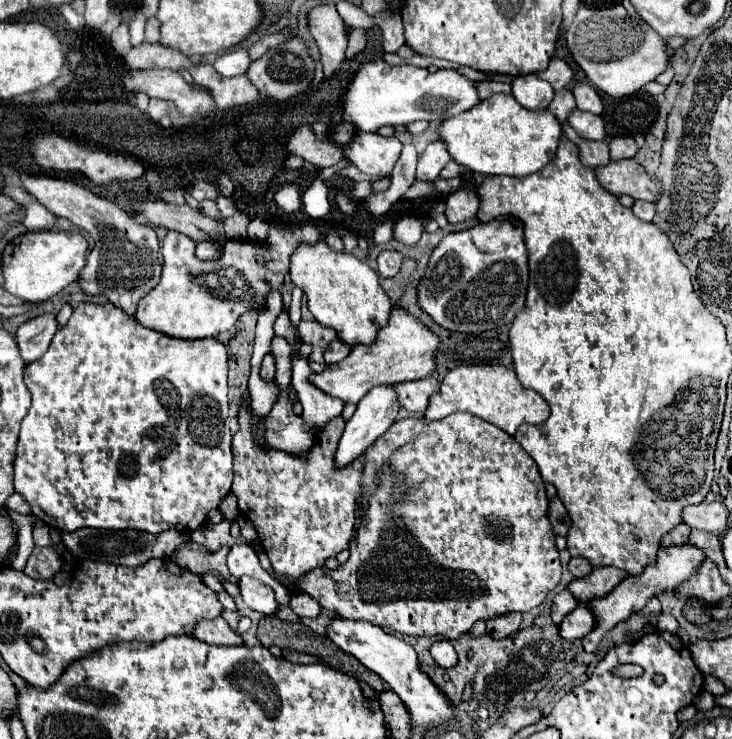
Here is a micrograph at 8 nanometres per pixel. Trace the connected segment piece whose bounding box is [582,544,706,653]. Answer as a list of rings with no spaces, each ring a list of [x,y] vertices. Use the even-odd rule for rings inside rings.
[[[692,544],[664,546],[664,548],[658,550],[658,560],[654,564],[646,566],[642,574],[624,578],[608,596],[592,600],[588,604],[588,607],[591,608],[594,615],[598,616],[598,618],[596,618],[596,628],[592,630],[592,634],[588,634],[588,636],[582,638],[582,646],[584,646],[585,652],[595,652],[596,646],[602,640],[602,636],[606,634],[606,630],[610,630],[618,622],[626,620],[630,614],[642,610],[650,598],[654,598],[654,596],[658,596],[662,592],[674,592],[680,584],[688,582],[700,570],[700,566],[704,564],[704,560],[706,560],[706,554],[700,552],[698,546],[692,546]]]

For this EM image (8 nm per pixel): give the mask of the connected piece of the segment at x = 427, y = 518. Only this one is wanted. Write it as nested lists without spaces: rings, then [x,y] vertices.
[[[454,412],[442,420],[426,420],[426,418],[404,418],[394,422],[366,452],[366,468],[362,476],[362,514],[360,526],[356,530],[354,544],[350,544],[350,558],[336,570],[314,568],[304,576],[304,592],[310,594],[322,608],[336,612],[346,620],[364,620],[376,624],[384,630],[394,630],[410,636],[444,636],[444,638],[460,638],[468,632],[478,620],[488,622],[494,616],[504,616],[510,612],[528,612],[540,606],[546,596],[560,582],[562,566],[558,558],[558,550],[554,546],[554,534],[548,522],[548,498],[544,490],[544,482],[534,460],[520,448],[514,436],[508,436],[500,428],[490,422],[468,414]]]

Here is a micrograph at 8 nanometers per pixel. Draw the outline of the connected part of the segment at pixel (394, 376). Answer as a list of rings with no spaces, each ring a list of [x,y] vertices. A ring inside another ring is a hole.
[[[394,304],[386,326],[378,330],[378,336],[372,344],[356,344],[340,364],[328,366],[324,372],[314,374],[310,380],[328,396],[358,404],[360,398],[366,396],[366,392],[372,390],[374,386],[400,384],[432,376],[436,370],[438,348],[440,348],[440,338],[408,310],[398,308]]]

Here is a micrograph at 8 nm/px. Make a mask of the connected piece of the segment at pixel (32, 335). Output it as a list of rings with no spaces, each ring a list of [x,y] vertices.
[[[42,314],[32,320],[26,320],[18,332],[16,332],[16,342],[20,348],[20,354],[26,364],[38,360],[50,346],[54,334],[58,330],[58,320],[56,314]]]

